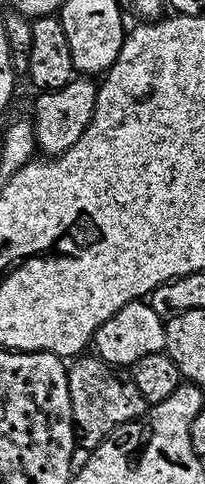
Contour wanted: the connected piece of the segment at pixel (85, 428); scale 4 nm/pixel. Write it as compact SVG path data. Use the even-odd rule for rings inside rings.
M97 357L86 358L79 358L73 364L75 367L69 368L72 403L76 403L72 405L72 417L83 444L92 442L97 435L105 436L107 434L106 421L112 421L112 417L123 420L126 417L126 424L130 425L135 422L138 414L145 416L148 411L147 396L134 395L134 390L138 388L137 383L134 382L130 391L126 391L120 387L120 383L123 383L127 376L119 368L111 367L109 363ZM136 397L140 398L136 399Z

